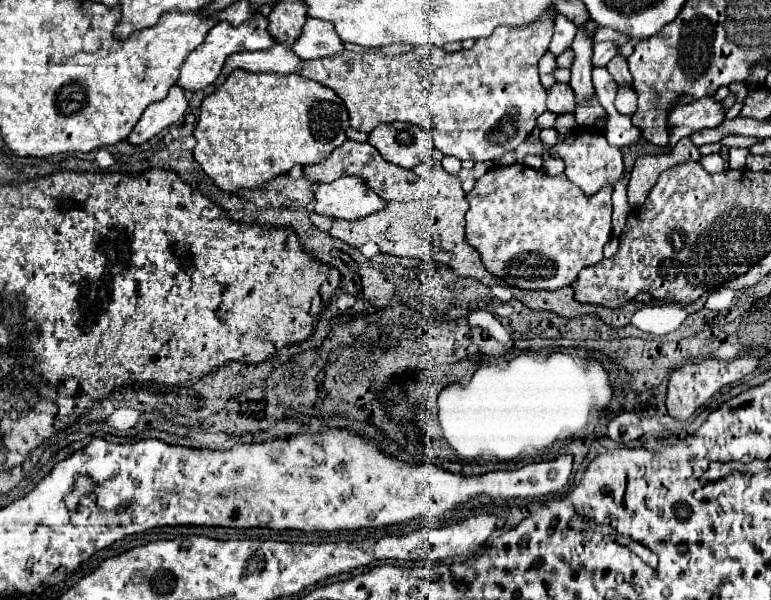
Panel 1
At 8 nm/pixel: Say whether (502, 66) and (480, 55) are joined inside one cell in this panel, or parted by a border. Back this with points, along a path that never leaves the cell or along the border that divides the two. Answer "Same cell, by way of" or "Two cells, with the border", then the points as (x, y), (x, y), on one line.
Same cell, by way of (491, 61)

